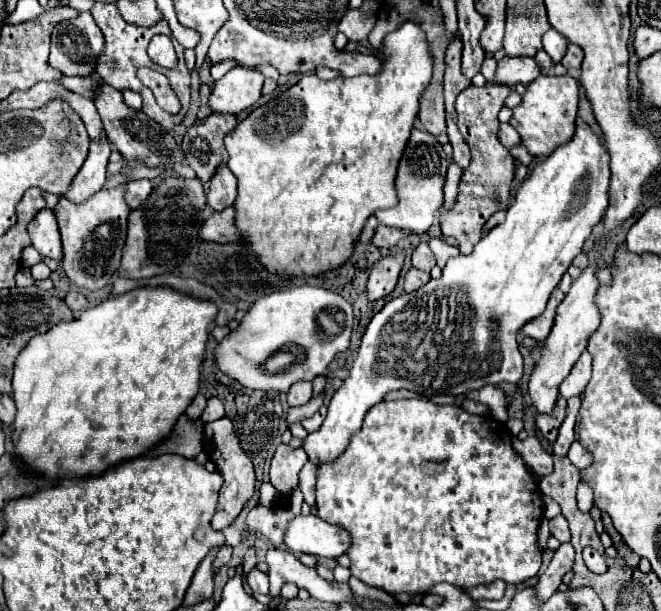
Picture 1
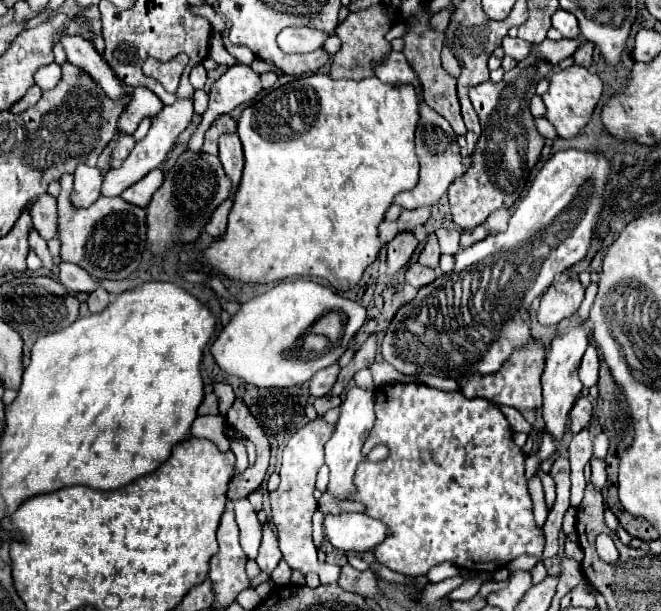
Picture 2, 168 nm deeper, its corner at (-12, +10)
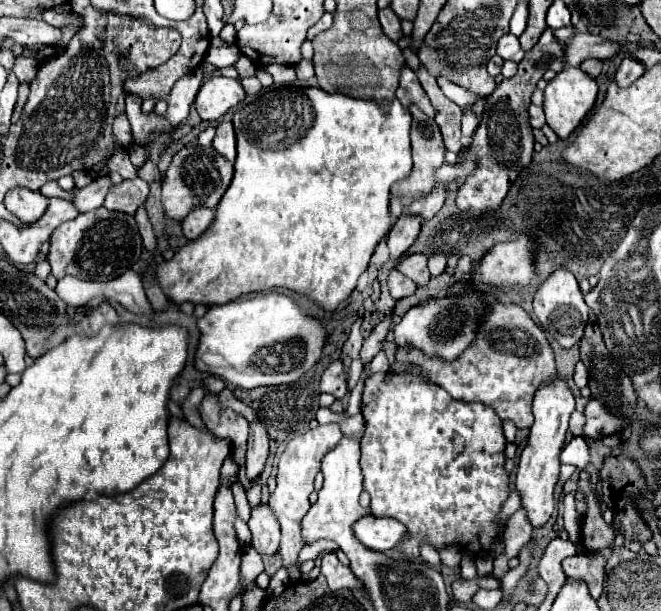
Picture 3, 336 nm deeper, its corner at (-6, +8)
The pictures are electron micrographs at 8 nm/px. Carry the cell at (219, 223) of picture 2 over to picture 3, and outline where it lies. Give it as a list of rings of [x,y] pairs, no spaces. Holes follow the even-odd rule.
[[[198,208],[198,210],[192,210],[188,214],[188,218],[184,220],[182,228],[184,228],[184,234],[188,240],[196,240],[200,238],[212,224],[214,220],[214,210],[210,208]]]

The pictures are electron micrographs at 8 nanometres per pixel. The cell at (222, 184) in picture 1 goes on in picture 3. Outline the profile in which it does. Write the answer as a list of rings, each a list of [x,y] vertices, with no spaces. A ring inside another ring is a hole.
[[[220,122],[218,124],[212,146],[228,162],[234,162],[236,160],[236,138],[234,138],[234,130],[232,130],[232,122]]]

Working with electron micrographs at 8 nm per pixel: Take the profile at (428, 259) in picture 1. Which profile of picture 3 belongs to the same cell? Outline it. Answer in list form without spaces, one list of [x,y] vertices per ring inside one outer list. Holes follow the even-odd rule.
[[[410,254],[398,264],[398,270],[402,274],[406,274],[408,278],[414,278],[414,282],[418,282],[418,286],[424,286],[430,280],[430,272],[428,272],[426,262],[428,262],[426,254]]]

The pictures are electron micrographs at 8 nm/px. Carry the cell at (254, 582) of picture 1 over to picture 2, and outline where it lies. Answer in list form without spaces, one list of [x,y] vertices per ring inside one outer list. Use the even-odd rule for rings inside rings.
[[[264,524],[264,536],[262,536],[262,544],[260,544],[260,552],[258,552],[258,566],[262,572],[272,572],[278,562],[282,560],[282,552],[278,548],[278,538],[274,534],[274,530],[270,528],[270,524]]]

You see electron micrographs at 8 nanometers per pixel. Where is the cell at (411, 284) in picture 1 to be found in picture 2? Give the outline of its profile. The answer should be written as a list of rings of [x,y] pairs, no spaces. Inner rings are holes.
[[[412,264],[406,270],[404,280],[406,280],[406,284],[410,284],[414,288],[422,288],[422,286],[426,286],[426,284],[436,280],[436,272],[432,268],[426,268],[426,266],[420,266],[420,264]]]

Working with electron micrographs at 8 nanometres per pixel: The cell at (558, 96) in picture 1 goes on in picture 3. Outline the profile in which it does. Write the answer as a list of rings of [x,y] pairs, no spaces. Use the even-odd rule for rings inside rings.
[[[566,68],[558,72],[546,86],[544,90],[544,112],[546,112],[546,124],[558,134],[558,138],[566,140],[574,128],[582,122],[582,118],[590,112],[590,108],[596,102],[598,94],[598,84],[592,76],[582,72],[580,68]]]

